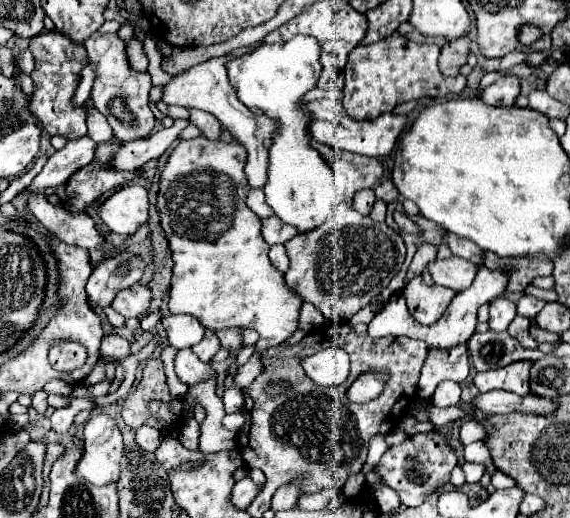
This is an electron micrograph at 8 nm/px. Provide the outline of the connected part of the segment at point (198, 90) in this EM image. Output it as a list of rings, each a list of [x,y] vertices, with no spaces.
[[[259,41],[249,47],[237,48],[233,50],[233,53],[229,53],[229,55],[209,59],[203,65],[195,65],[191,69],[175,75],[171,79],[171,83],[165,85],[165,95],[163,95],[163,103],[167,103],[167,105],[175,103],[175,105],[181,105],[181,107],[197,107],[197,109],[213,113],[239,139],[239,143],[243,143],[243,147],[247,149],[247,155],[249,155],[247,157],[245,173],[247,173],[251,189],[263,187],[267,183],[267,149],[265,149],[265,145],[261,141],[265,141],[267,137],[271,137],[271,133],[275,129],[275,123],[271,119],[267,119],[265,115],[251,113],[241,101],[237,101],[235,91],[233,91],[233,87],[231,87],[231,83],[227,79],[225,63],[229,63],[229,59],[237,59],[237,57],[245,53],[250,53],[261,45],[262,43]]]

